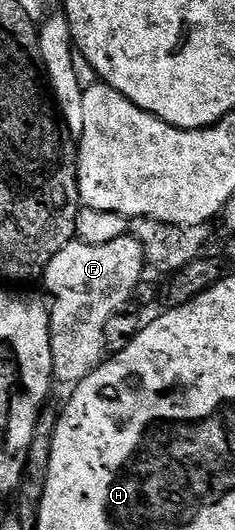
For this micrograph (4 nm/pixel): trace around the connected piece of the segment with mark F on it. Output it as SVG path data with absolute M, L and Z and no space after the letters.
M130 233L116 237L116 241L108 241L108 245L88 245L77 241L69 243L64 245L64 249L60 249L60 253L56 253L56 257L52 257L52 261L48 261L44 272L47 291L45 294L48 296L50 308L54 378L59 384L76 385L101 365L107 354L102 327L131 302L133 290L144 279L142 267L144 268L145 263L146 255L142 251L142 243Z

